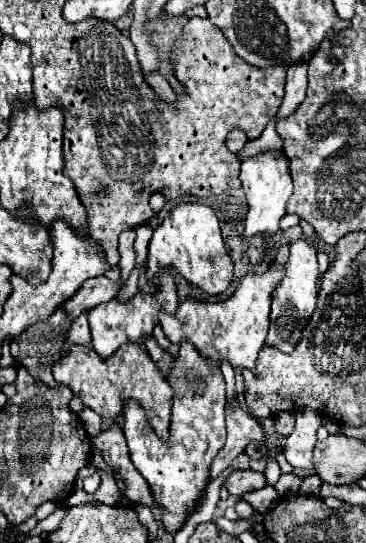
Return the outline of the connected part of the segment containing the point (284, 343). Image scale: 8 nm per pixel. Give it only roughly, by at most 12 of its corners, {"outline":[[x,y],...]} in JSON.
{"outline":[[291,241],[267,345],[289,353],[317,303],[315,247]]}

